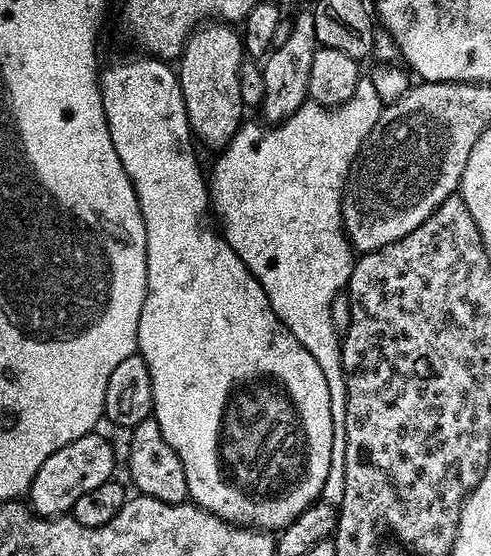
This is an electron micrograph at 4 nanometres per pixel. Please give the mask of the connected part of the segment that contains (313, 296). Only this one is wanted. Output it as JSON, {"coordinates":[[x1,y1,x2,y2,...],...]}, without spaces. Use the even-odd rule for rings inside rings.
{"coordinates":[[369,77,359,78,356,93,352,93,352,97,348,97,348,101,344,101,338,107,321,107,319,103,307,101,303,103,300,109,296,109,296,113,292,113,292,117,288,117,280,124,263,125,261,122,258,122,259,124,247,122,238,134,230,138,230,142,219,154,223,155,215,161,214,168,211,171,209,168,208,171,212,211,220,224,221,234,236,253,236,257,240,257,240,261,244,261,244,265,250,270,252,277,256,277,256,281,260,281,276,317,280,317,280,321,289,329,292,337,296,337,296,341,300,341,300,345,304,345,304,349,308,349,308,353,312,353,312,357,316,357,316,365,320,365,320,369,324,372,324,381,328,381,328,397,332,401,332,437,338,435,338,443,342,443,342,435,348,437,348,389,346,388,346,374,342,364,342,341,336,325,333,324,332,305,333,299,347,290,350,274,356,262,356,252,351,247,342,225,342,194,346,188,346,178,351,165,354,163,354,158,358,156,358,151,368,137,368,133,372,133,383,106,380,93,376,93,376,85,372,85]]}

